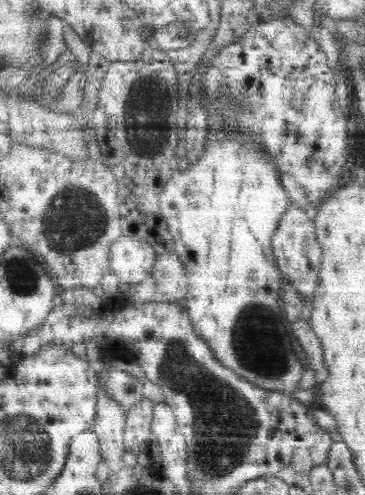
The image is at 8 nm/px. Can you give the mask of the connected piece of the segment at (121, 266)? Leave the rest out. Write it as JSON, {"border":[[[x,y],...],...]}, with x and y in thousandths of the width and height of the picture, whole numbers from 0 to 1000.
{"border":[[[334,475],[301,497],[301,560],[342,580],[386,572],[414,554],[427,519],[405,491],[367,475]]]}

